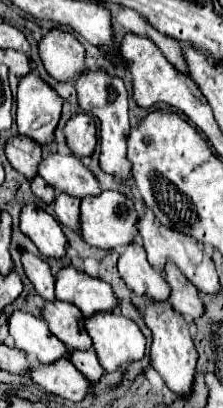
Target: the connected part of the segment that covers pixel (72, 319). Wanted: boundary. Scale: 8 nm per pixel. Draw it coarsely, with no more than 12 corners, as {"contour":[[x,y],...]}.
{"contour":[[59,299],[45,301],[49,331],[69,349],[91,349],[81,311]]}

